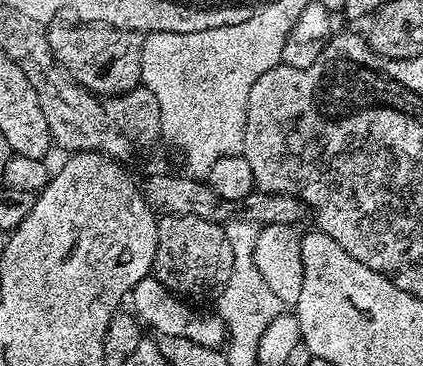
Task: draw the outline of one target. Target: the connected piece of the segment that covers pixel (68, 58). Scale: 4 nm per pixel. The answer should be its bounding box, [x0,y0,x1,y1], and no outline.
[46,22,143,98]

